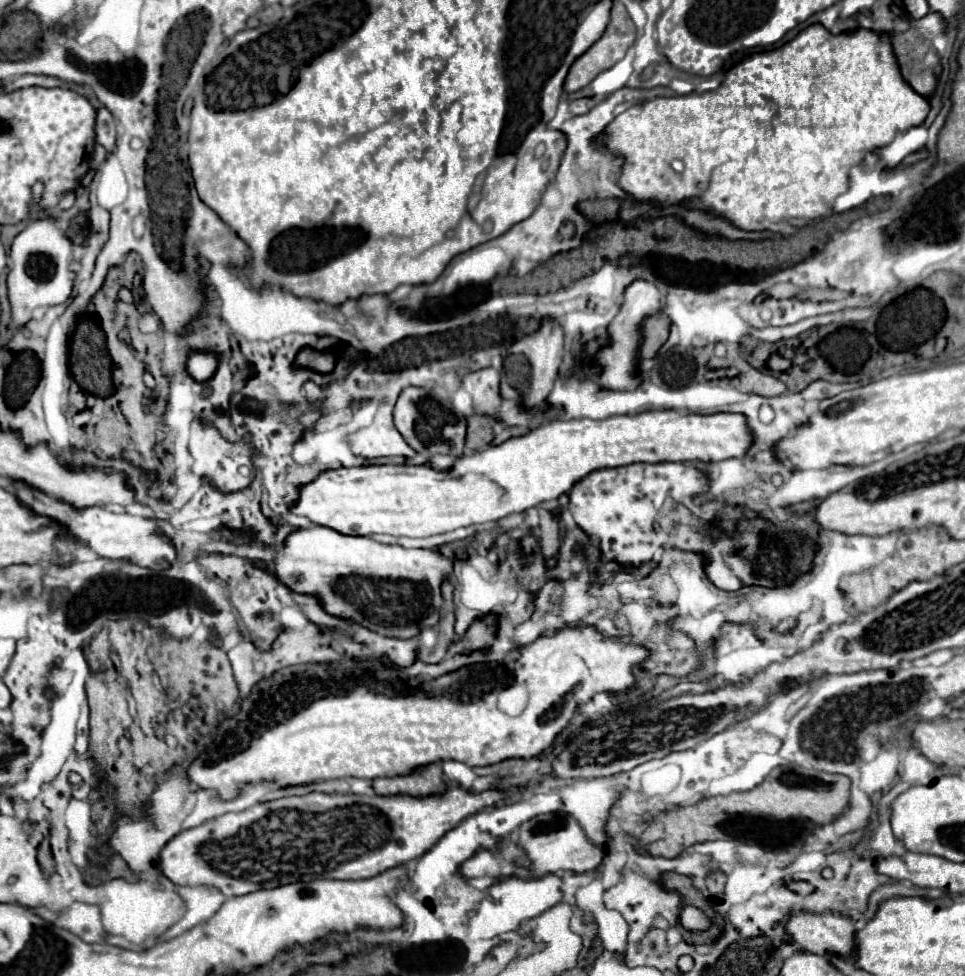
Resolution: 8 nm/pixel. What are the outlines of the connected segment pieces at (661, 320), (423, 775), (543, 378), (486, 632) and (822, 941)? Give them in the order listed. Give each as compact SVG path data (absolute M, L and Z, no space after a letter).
M666 314L652 316L648 324L644 324L644 344L640 344L640 358L654 358L658 348L670 336L670 318Z
M432 762L420 768L414 768L406 776L392 778L374 778L372 788L376 794L392 796L392 794L410 794L410 796L428 796L444 792L446 784L442 780L442 764Z
M544 320L544 324L540 324L540 328L536 332L532 332L532 336L522 336L520 340L516 340L516 344L512 344L512 348L508 348L508 354L524 354L526 362L530 366L530 388L526 394L524 404L528 406L536 406L540 404L542 410L546 408L546 396L552 390L552 384L558 376L558 368L562 364L562 356L564 356L564 330L560 326L558 320Z
M486 616L484 620L476 620L462 640L456 640L450 648L452 652L470 652L476 648L486 648L494 640L494 616Z
M792 912L786 920L786 934L812 954L840 954L852 956L854 926L848 918L832 912Z

